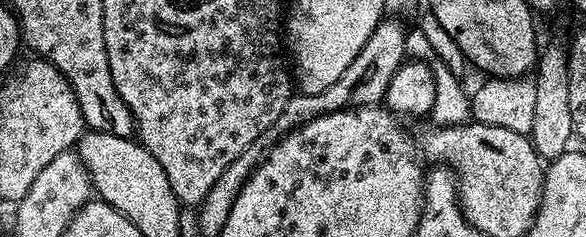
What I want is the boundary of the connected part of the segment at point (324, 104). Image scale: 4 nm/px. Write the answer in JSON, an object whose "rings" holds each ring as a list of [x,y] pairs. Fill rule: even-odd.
{"rings":[[[384,18],[373,30],[373,34],[361,46],[357,58],[349,62],[349,67],[333,86],[329,86],[321,94],[305,96],[302,94],[292,95],[285,110],[277,118],[274,131],[279,134],[286,134],[301,124],[306,124],[314,116],[324,116],[326,112],[336,112],[342,108],[370,108],[379,106],[386,101],[389,82],[393,82],[393,74],[397,74],[399,67],[405,63],[406,57],[406,36],[405,28],[398,24],[398,19]]]}

